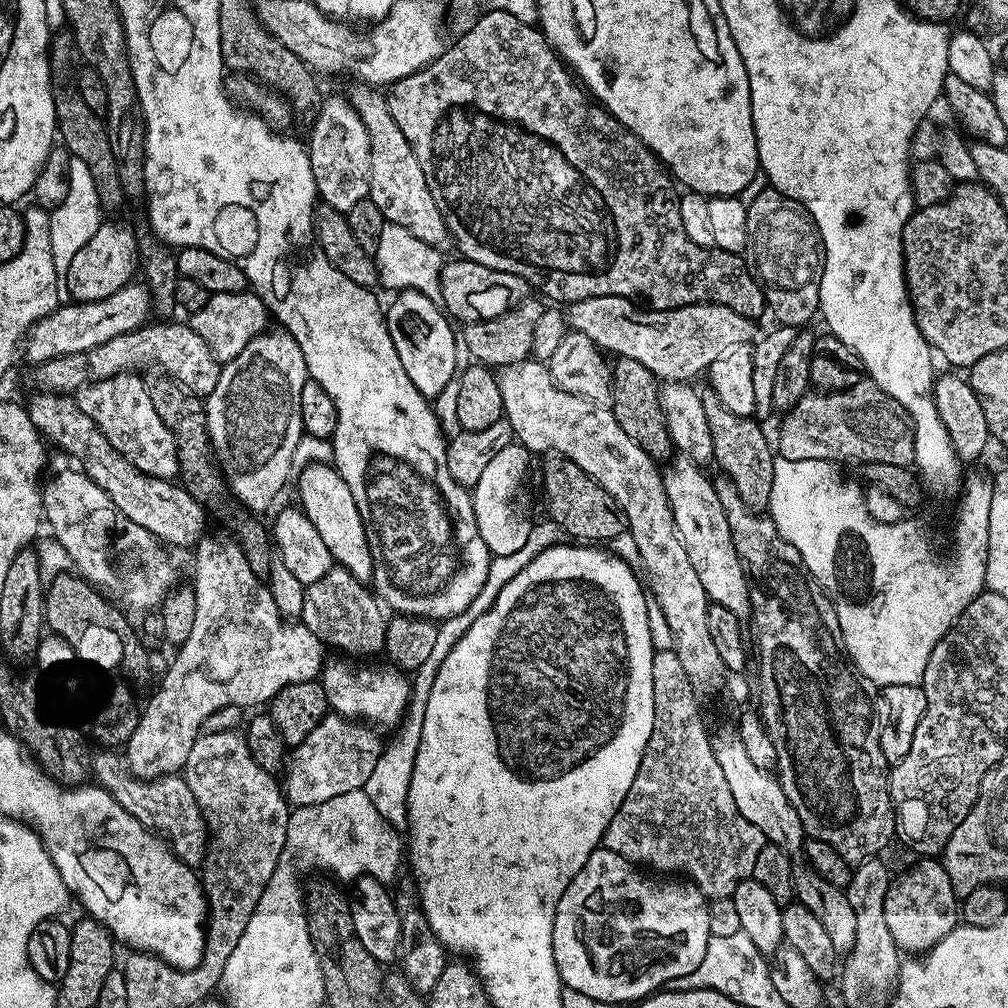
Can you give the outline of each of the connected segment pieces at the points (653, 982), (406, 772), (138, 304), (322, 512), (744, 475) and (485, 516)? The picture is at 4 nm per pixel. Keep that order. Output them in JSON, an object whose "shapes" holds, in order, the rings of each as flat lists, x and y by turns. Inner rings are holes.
{"shapes":[[[599,847,590,854,590,858,584,863,584,869,574,877,570,882,570,886,566,886,566,894,562,894,562,898,558,902,558,910,554,918,554,962,558,966,558,974,560,982,564,988,573,988,582,994,586,994,586,998,594,998,598,1002,606,1002,609,1006,616,1004,632,1004,653,995,657,990,663,989,671,980,679,981,687,974,698,970,698,966,702,963,702,958,706,958,706,946,710,939,708,935,708,927,710,926,710,914,708,913,709,901,703,892,696,887,695,883,683,882,679,884,676,878,653,878,651,875,645,874,637,865,631,864,626,858,622,858,618,854,614,854,609,848]],[[462,624,455,628,451,638,440,637,430,650,429,657,422,662,422,666,415,669,411,679,410,703,405,711,402,723,397,729,398,734,392,742,388,742,382,749,382,754,374,766,372,775,365,782,363,790,372,800,374,806,386,821,391,823,397,830,407,827,408,821,408,798,410,780,413,778,414,762,417,760,418,746,421,745,423,723,426,718,426,707,430,700,430,692,434,688,434,680,443,662,449,657,455,645,466,634,468,626]],[[140,282,125,284,117,292,110,294,110,298,61,303,50,315,43,317,29,329,23,343,23,359,28,359,29,365,35,366,59,356,89,352,110,342,110,338,118,338,135,328,144,327,150,320,148,311,151,313,153,308,152,293]],[[312,462,305,468,307,469,300,476,300,494,302,496,300,504,303,512,308,515,310,522,314,522,314,530,318,530,322,542,326,542,333,561,355,574,359,580,371,581,375,574,374,558,366,534,366,526,362,522,362,514,358,514,358,502,354,502,354,494,350,494,350,486,346,486,342,474,337,472,331,463]],[[710,386,700,392,702,406,706,410,706,422,710,422,710,436,714,438,715,463,720,463,720,470,734,482,734,488,738,490,738,498,746,502,748,508,763,513,770,502,770,490,774,490,774,444,768,441,768,436,755,423,751,416,739,416,730,410,726,410,718,398,718,394]],[[519,442,507,444,498,450,490,463,482,469,478,482,470,489,475,518,482,542,486,542,493,557,513,554,526,545,534,523,532,496,528,493,528,467,534,460,528,447]]]}

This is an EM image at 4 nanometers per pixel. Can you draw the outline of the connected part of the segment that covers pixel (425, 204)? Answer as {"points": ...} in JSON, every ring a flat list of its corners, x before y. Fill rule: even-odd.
{"points":[[360,82,355,86,357,88,350,92,350,99,366,126,366,134,370,134,370,186,366,190,367,199,378,206,378,210,382,210,387,223,404,227,434,249,446,249,450,236,444,215,440,212,438,202,434,202,422,162,418,162,412,153,410,142,406,142,406,134,398,130,394,114,390,114,387,95,371,84]]}

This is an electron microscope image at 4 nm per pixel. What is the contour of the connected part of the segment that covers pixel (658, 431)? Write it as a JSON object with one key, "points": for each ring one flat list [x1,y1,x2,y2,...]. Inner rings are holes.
{"points":[[625,356,619,357,615,363,610,381,610,407,618,418,618,424,622,426,622,430,626,430,626,434,630,434,630,438,634,438,634,442,638,442,638,446,642,446,642,450,648,452,653,460,667,461,673,455,674,445,670,438,664,407,660,401,660,384,656,376,650,370,646,370,642,362,634,362]]}

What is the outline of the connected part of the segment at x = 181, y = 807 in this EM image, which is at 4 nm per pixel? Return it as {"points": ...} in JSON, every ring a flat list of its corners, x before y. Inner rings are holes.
{"points":[[100,750,96,757,91,757,90,772,95,783,113,796,138,823,163,838,175,856,189,865,196,866,205,859,206,845,210,837,208,828,200,813,198,802,194,802,194,794,186,786,183,775,173,774,159,776,157,780,139,780,122,766,122,760,115,756,112,750]]}

